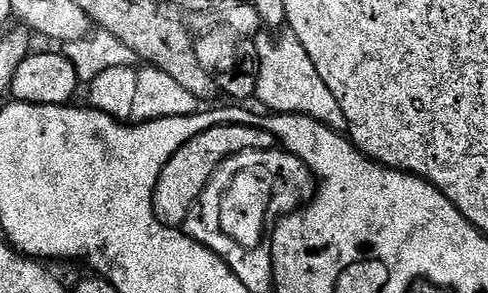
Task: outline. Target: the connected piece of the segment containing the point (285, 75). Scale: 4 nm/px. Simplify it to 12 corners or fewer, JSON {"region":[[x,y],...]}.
{"region":[[293,33],[261,48],[266,108],[346,131]]}

